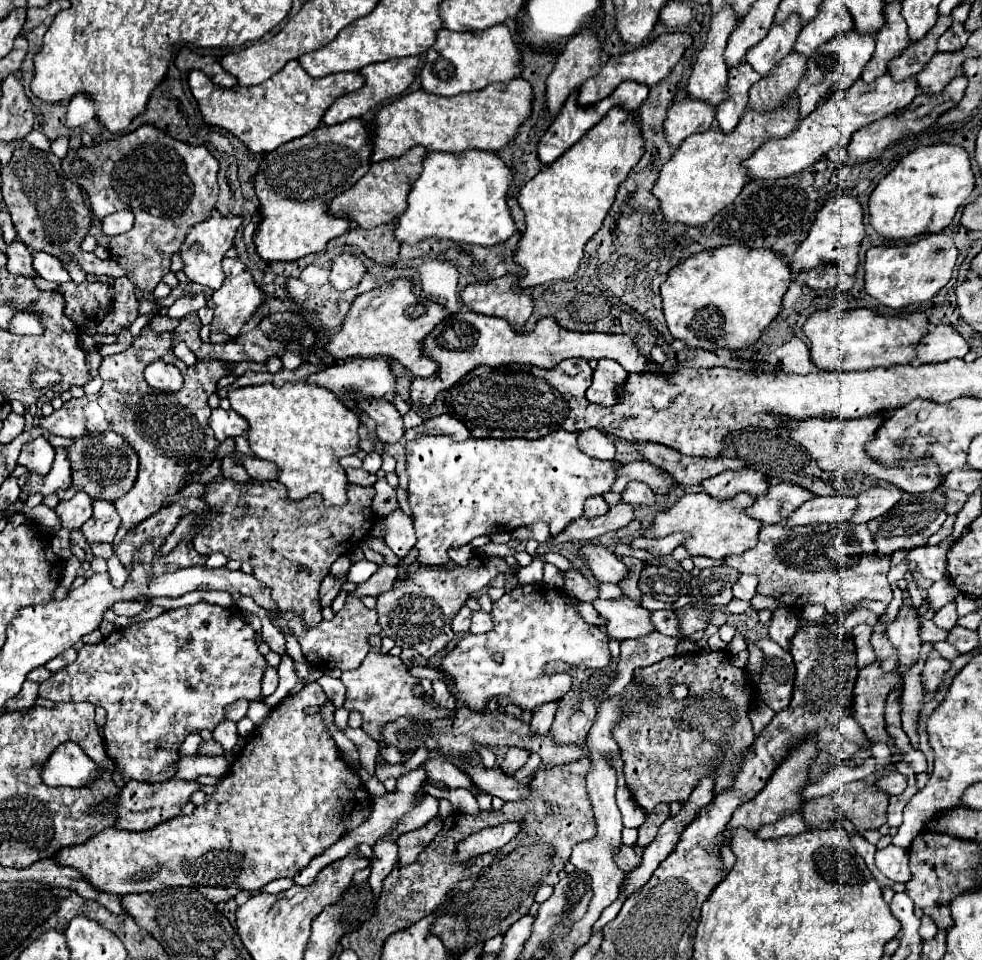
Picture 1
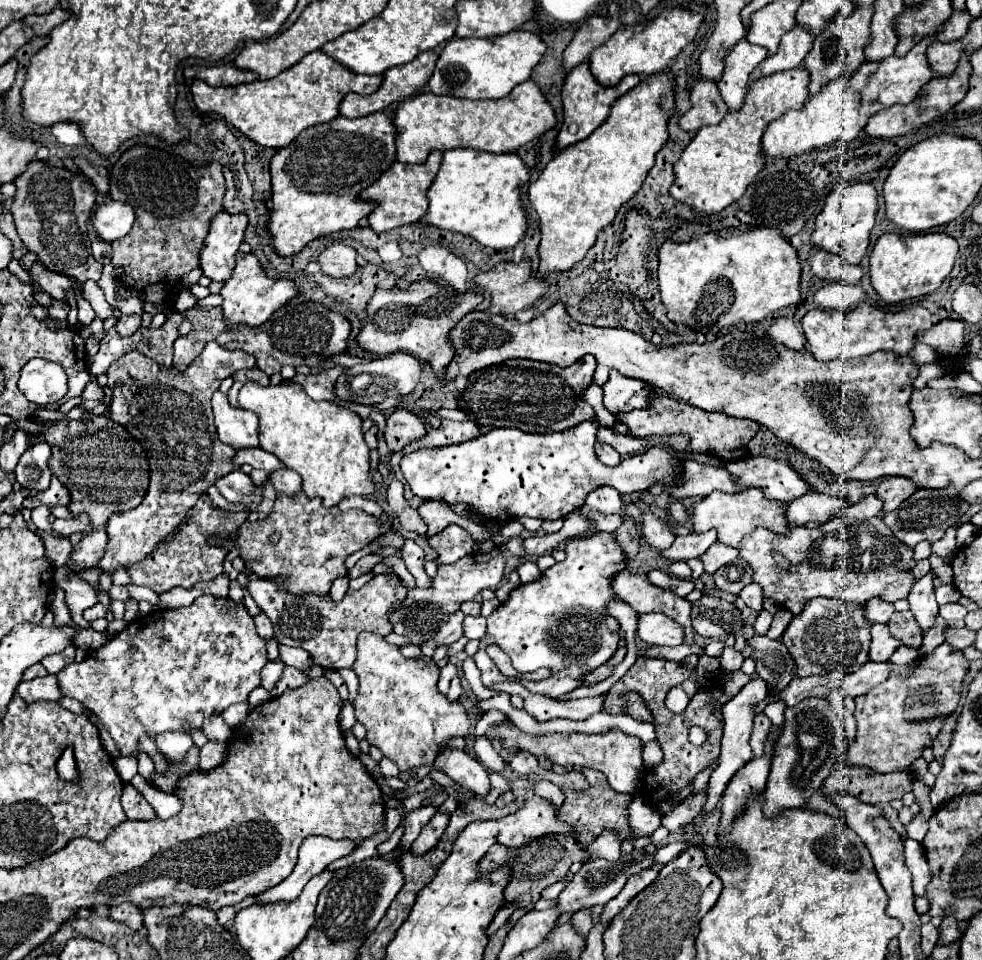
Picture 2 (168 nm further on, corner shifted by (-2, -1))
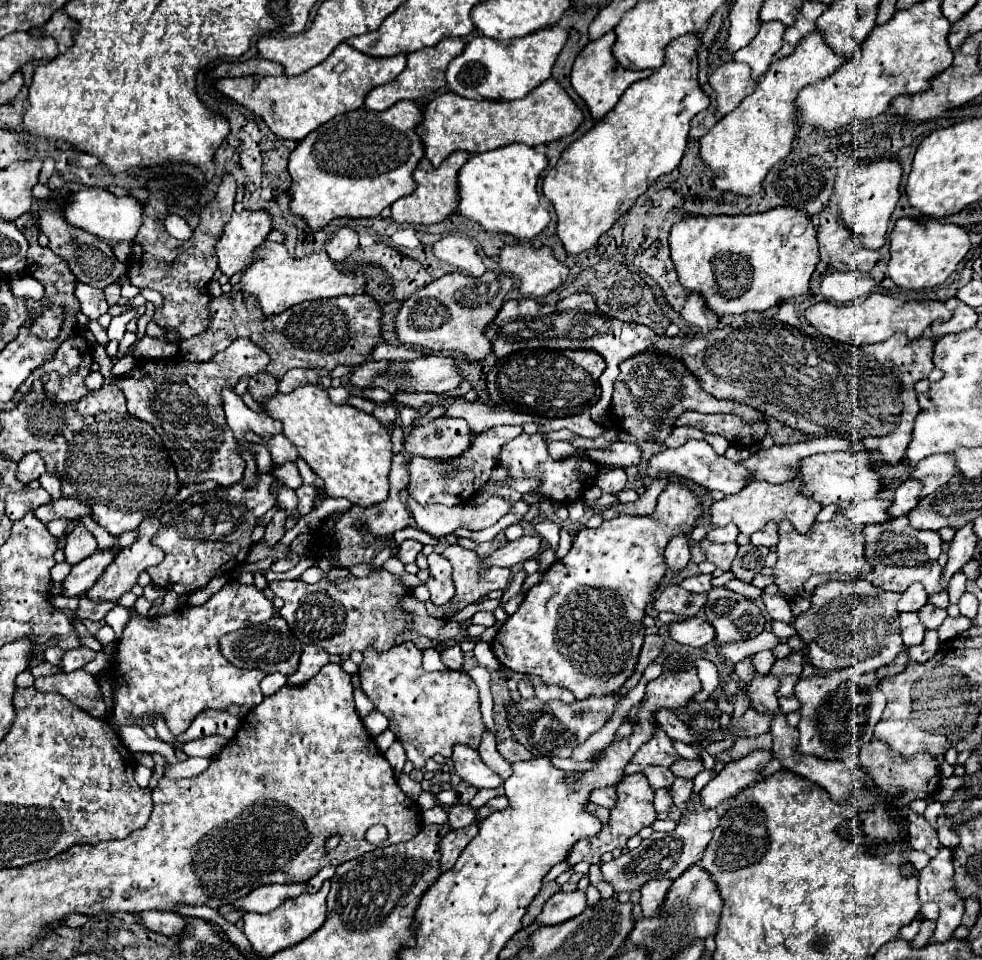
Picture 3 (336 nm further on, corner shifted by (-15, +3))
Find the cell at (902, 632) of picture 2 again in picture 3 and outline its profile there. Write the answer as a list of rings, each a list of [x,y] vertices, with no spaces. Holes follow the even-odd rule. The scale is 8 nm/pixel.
[[[926,604],[926,606],[918,612],[918,616],[920,616],[920,620],[924,622],[924,626],[926,626],[928,630],[936,630],[936,628],[944,622],[944,618],[946,618],[948,614],[946,614],[946,610],[936,608],[934,604]]]

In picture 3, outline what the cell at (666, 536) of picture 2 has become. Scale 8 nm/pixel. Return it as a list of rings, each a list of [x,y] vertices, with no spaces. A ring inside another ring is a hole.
[[[676,536],[668,542],[666,550],[664,550],[664,560],[666,560],[666,566],[672,570],[672,572],[682,572],[688,562],[690,562],[690,546],[688,546],[688,540],[684,536]]]

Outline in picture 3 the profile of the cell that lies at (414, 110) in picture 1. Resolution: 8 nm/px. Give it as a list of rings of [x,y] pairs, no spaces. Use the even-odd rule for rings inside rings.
[[[548,78],[528,96],[514,102],[468,100],[454,92],[440,94],[424,108],[424,118],[416,132],[424,142],[426,158],[434,166],[440,166],[440,162],[456,150],[480,154],[512,142],[538,146],[558,140],[562,136],[570,136],[582,124],[582,118],[584,116],[580,108],[566,94],[566,90],[554,78]]]

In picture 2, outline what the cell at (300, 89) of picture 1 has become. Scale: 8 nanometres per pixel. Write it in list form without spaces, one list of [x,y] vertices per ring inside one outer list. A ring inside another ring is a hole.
[[[315,50],[271,80],[219,88],[193,80],[191,94],[201,112],[215,112],[223,116],[243,136],[259,146],[283,148],[289,146],[305,128],[333,120],[339,114],[337,106],[347,92],[373,94],[381,80],[381,76],[355,76],[347,68],[335,64],[335,60],[327,58],[321,50]]]

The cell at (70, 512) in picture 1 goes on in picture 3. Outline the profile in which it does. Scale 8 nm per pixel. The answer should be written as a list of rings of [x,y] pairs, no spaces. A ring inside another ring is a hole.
[[[78,524],[68,536],[66,536],[66,548],[64,548],[64,554],[66,554],[66,562],[70,566],[78,564],[80,560],[92,556],[92,552],[96,552],[98,546],[96,546],[96,540],[94,536],[82,526]]]

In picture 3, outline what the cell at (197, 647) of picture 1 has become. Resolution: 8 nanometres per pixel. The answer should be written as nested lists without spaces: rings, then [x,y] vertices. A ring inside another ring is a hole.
[[[238,580],[228,582],[208,602],[200,606],[184,606],[168,616],[140,616],[130,608],[130,620],[118,642],[118,664],[122,674],[114,674],[114,716],[112,726],[154,724],[152,712],[162,712],[170,732],[180,736],[192,720],[208,708],[226,710],[228,706],[256,706],[262,702],[260,680],[262,670],[240,670],[232,666],[220,652],[220,636],[258,626],[274,614],[272,602],[254,584],[244,586]]]

